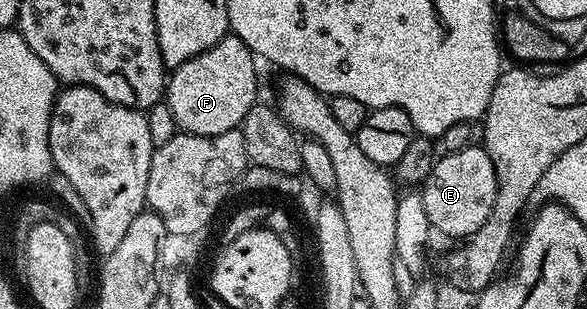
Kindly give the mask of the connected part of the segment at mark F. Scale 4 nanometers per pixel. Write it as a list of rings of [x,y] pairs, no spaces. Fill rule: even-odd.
[[[227,36],[221,38],[212,48],[192,56],[184,64],[173,67],[164,91],[164,101],[168,108],[172,108],[175,127],[181,133],[196,136],[220,136],[229,130],[239,129],[248,116],[248,112],[259,101],[258,98],[258,70],[254,67],[256,56],[244,44],[244,40]]]

